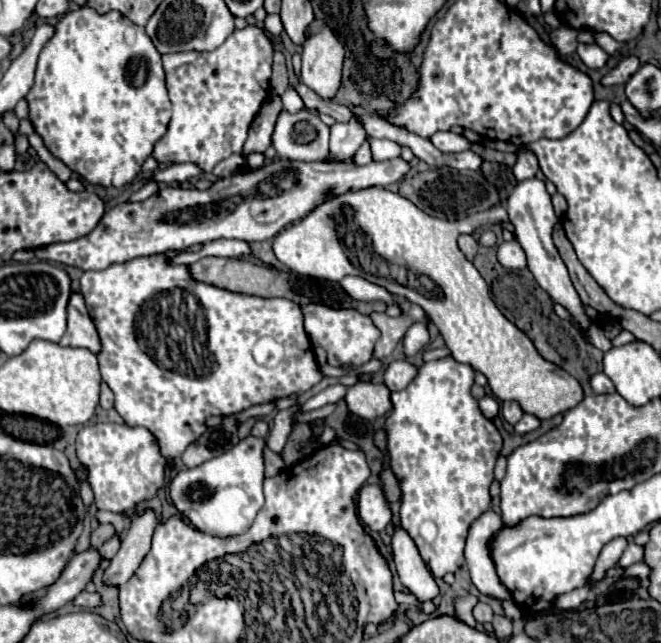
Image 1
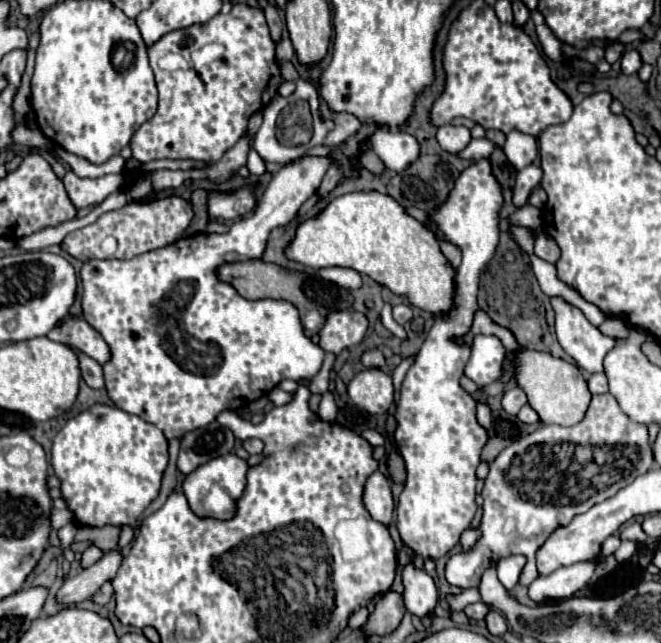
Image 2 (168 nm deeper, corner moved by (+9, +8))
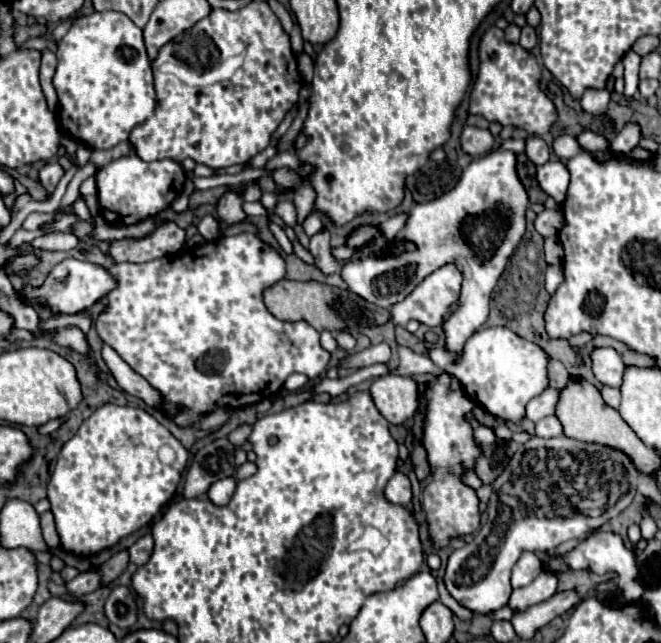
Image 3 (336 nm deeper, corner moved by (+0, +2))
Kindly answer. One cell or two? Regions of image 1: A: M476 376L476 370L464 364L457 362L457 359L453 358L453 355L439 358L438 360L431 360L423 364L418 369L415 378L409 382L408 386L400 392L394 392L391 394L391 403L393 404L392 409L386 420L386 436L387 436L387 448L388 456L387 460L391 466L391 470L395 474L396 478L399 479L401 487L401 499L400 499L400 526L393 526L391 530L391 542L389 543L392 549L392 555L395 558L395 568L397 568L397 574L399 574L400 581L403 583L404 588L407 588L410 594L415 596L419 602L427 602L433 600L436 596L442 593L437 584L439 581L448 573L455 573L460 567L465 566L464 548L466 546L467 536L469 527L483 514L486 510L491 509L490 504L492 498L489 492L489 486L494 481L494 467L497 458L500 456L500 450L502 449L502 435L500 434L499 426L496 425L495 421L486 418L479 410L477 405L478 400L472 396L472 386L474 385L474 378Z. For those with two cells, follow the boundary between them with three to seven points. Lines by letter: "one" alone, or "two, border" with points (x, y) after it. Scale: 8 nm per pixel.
A: two, border (399, 526), (417, 548), (430, 573), (439, 580)

